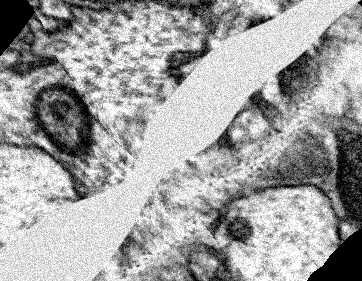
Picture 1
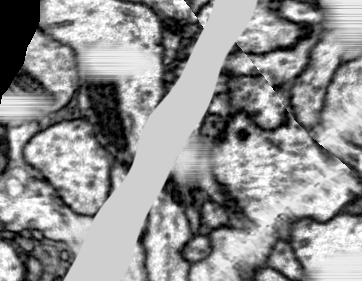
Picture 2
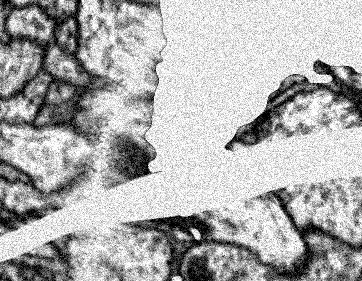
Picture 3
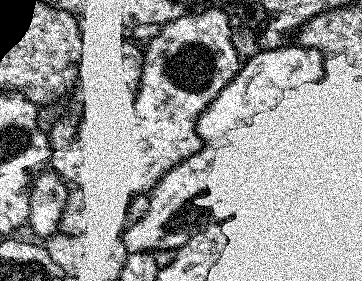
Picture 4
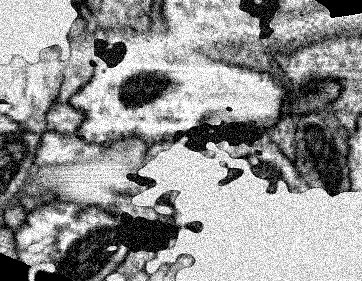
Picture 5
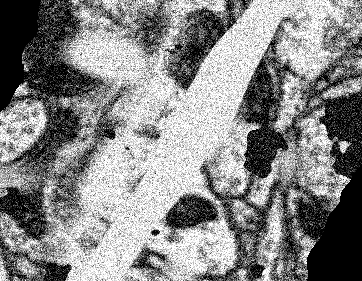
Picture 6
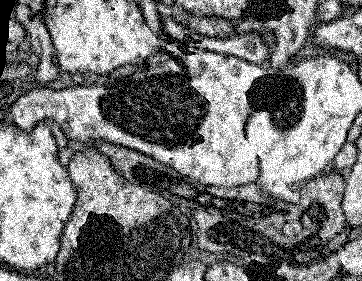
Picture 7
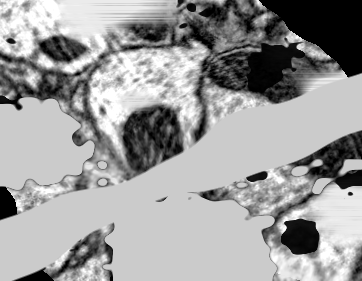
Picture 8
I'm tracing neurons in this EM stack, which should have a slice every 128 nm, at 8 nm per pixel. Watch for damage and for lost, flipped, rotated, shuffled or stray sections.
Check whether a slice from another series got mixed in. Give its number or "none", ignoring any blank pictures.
1

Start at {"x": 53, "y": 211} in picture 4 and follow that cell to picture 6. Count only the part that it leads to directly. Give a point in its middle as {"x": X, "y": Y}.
{"x": 317, "y": 19}

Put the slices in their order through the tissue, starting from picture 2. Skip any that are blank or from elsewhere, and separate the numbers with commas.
2, 3, 4, 5, 6, 7, 8

